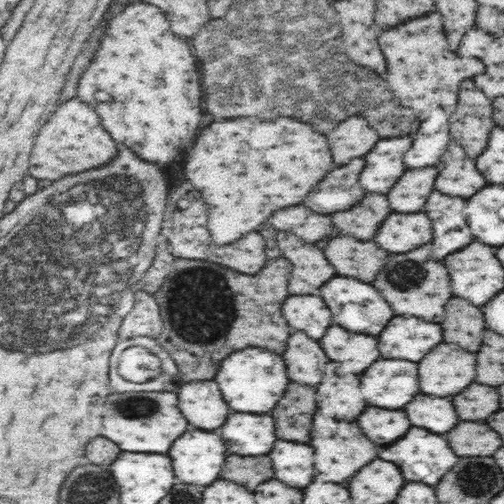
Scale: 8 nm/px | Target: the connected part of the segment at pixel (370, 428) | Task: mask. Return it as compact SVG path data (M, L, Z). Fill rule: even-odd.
M366 408L366 412L358 418L358 424L362 432L370 440L378 440L378 444L392 444L410 430L410 420L402 410Z

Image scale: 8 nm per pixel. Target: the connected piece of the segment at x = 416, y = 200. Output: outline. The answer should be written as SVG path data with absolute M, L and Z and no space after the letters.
M436 168L408 170L398 184L386 194L390 208L394 212L420 212L426 204L430 192L434 190L434 180L438 176Z

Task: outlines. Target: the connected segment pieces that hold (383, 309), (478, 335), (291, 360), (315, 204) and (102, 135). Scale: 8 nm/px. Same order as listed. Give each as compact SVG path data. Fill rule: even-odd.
M342 276L332 278L330 282L326 282L326 286L322 286L320 296L332 310L332 316L334 316L332 324L344 326L350 332L380 334L384 330L384 326L394 318L390 304L380 296L380 292L374 286L358 282L354 278L342 278Z
M452 298L446 304L446 320L442 322L444 342L458 344L460 348L468 346L464 350L476 352L478 348L472 348L472 346L482 344L484 328L486 324L484 324L484 314L480 312L480 308L472 306L470 302L462 298Z
M302 332L288 338L288 348L284 352L288 376L294 382L308 386L320 384L324 378L324 366L330 362L320 344Z
M354 158L346 166L332 170L314 190L306 196L304 204L320 214L334 214L348 210L364 198L358 176L364 168L364 158Z
M80 100L64 102L40 130L34 150L30 154L30 174L38 180L60 180L68 174L100 168L114 160L118 154L116 142L104 130L100 116Z

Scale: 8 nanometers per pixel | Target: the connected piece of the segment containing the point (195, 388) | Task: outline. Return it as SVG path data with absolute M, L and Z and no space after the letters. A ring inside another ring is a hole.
M192 381L181 383L177 389L178 406L190 424L202 430L216 430L230 414L216 382Z

